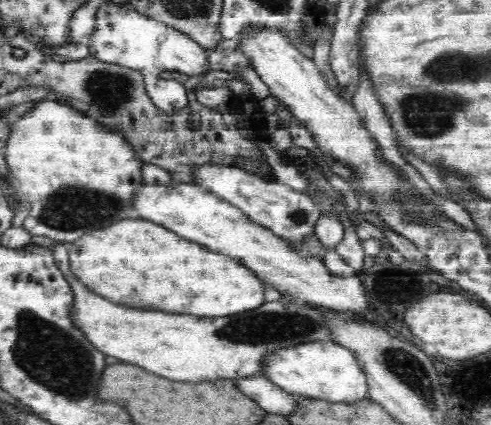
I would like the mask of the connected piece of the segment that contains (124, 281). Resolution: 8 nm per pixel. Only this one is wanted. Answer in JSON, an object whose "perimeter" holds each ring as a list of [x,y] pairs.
{"perimeter":[[[124,219],[68,243],[70,269],[88,290],[131,308],[216,318],[264,303],[266,285],[236,258],[214,253],[162,225]]]}

